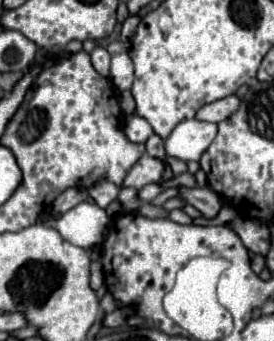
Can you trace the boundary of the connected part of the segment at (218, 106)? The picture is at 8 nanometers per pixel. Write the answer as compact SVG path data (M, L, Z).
M230 95L226 99L220 99L220 101L214 101L214 103L200 107L196 113L196 119L208 121L208 123L220 123L220 121L228 119L236 109L238 109L238 97Z

